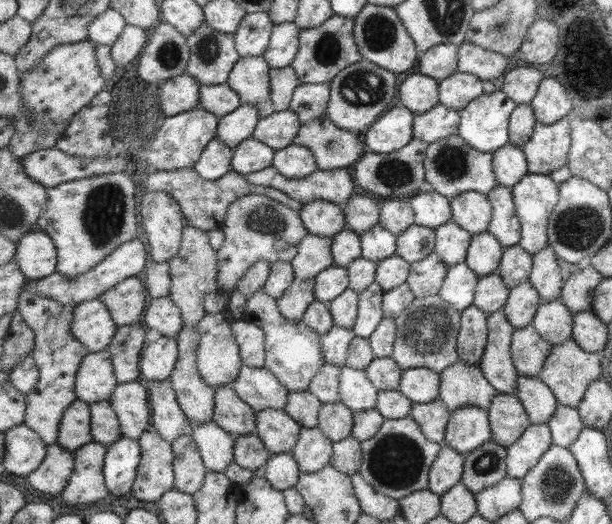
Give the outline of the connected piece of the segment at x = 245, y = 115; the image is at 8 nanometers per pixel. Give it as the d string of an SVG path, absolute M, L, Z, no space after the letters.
M245 104L233 113L220 117L218 126L219 140L235 149L242 142L252 138L261 121L261 112L257 106Z

